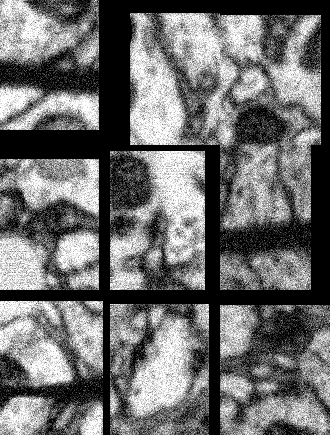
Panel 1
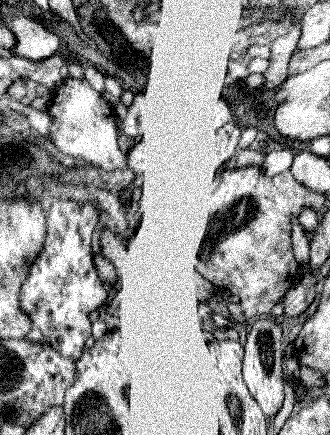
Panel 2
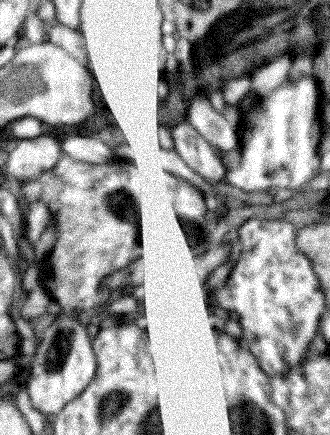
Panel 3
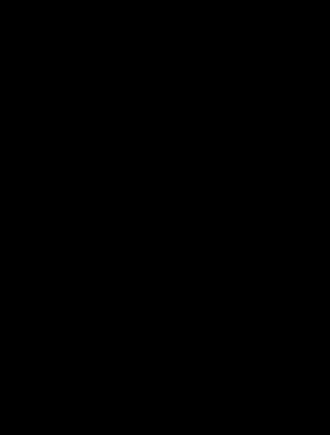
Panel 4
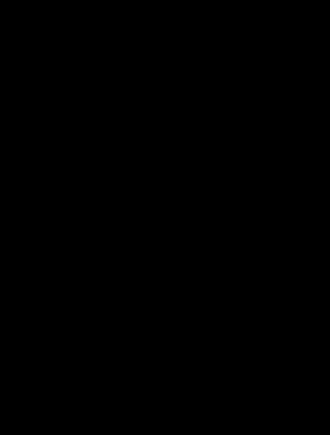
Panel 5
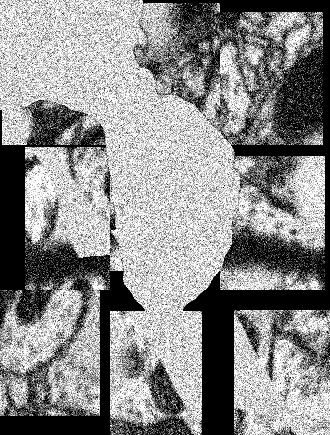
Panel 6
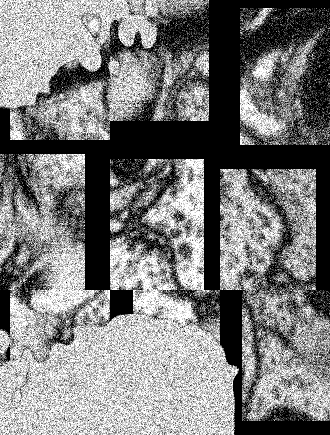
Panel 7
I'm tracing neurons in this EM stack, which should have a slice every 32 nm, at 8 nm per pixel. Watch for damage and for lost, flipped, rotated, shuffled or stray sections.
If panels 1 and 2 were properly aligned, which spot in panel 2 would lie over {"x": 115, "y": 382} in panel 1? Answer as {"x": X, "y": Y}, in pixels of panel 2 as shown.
{"x": 130, "y": 140}

